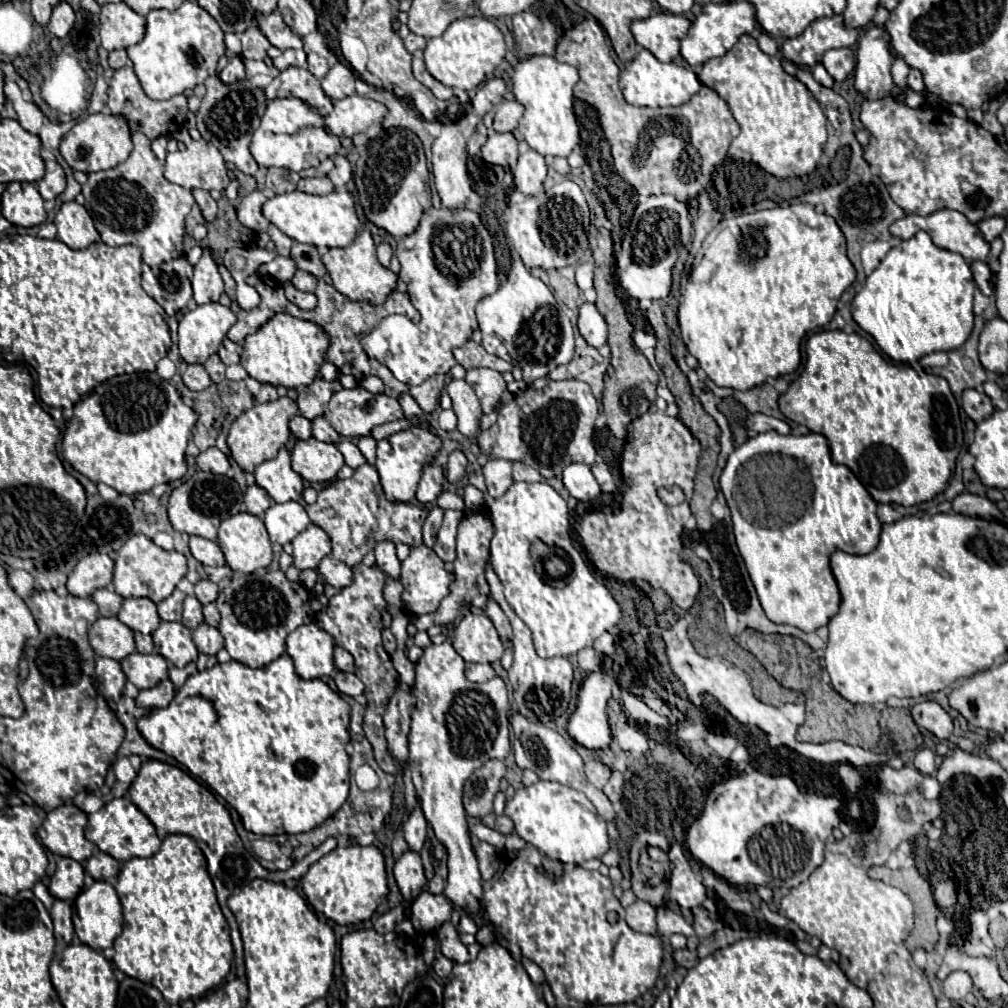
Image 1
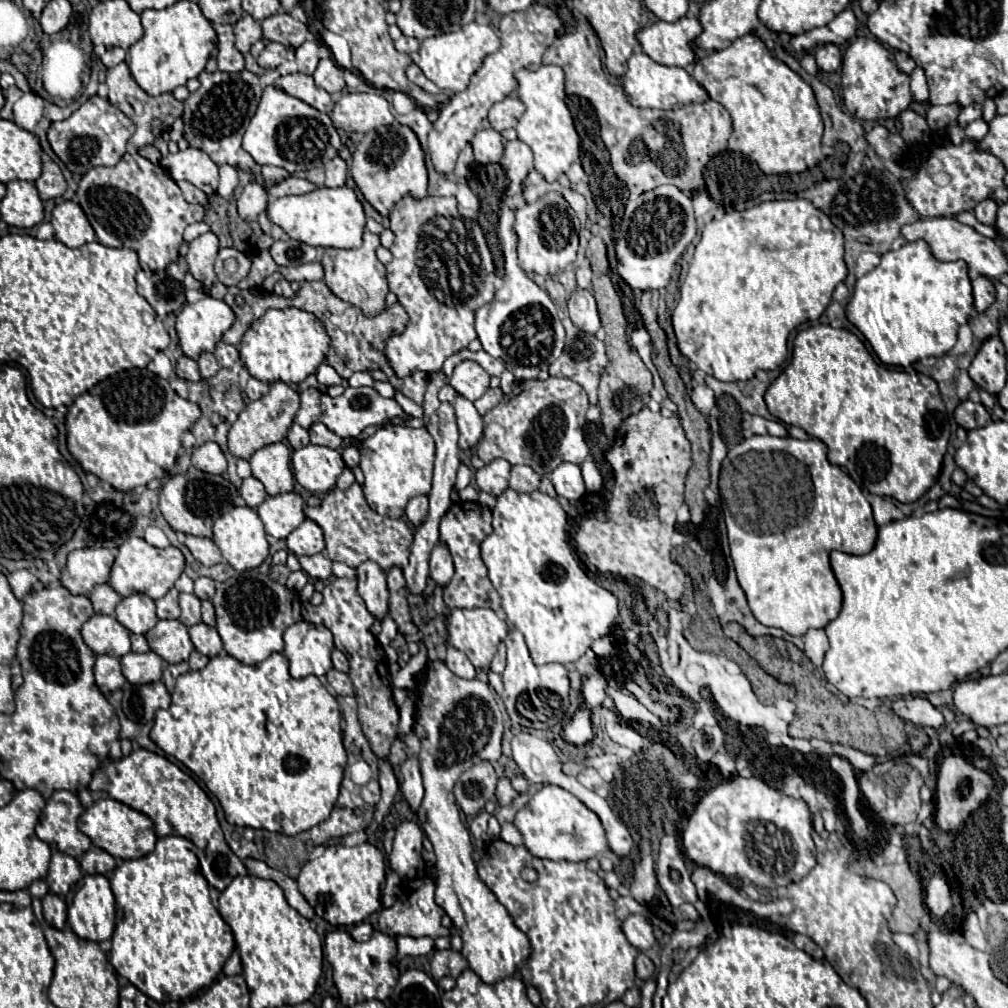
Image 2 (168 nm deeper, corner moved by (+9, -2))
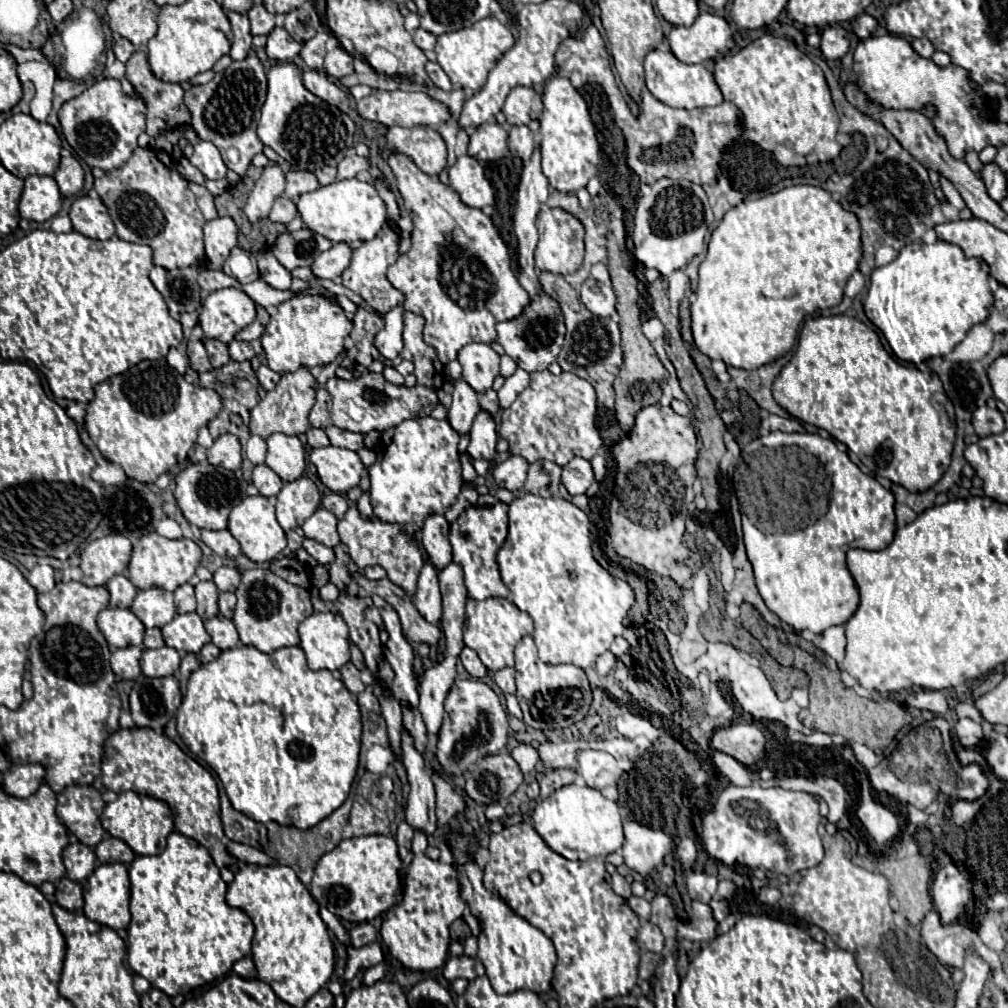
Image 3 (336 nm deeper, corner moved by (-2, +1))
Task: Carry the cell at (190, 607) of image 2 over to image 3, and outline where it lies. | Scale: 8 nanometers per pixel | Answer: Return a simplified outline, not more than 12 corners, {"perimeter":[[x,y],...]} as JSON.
{"perimeter":[[212,581],[196,587],[202,621],[218,615],[218,589]]}

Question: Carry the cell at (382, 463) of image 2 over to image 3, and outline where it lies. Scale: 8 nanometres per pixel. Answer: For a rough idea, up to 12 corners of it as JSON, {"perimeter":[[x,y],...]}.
{"perimeter":[[434,417],[382,433],[374,515],[414,535],[462,485],[458,435]]}

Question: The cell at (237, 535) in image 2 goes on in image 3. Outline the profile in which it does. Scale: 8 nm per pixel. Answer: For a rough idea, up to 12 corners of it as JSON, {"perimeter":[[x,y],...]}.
{"perimeter":[[246,497],[230,511],[228,531],[242,555],[272,561],[286,535],[270,499]]}

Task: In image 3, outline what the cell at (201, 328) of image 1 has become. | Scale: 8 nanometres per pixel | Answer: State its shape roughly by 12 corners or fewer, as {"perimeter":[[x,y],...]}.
{"perimeter":[[234,287],[210,293],[198,317],[204,339],[230,343],[254,321]]}

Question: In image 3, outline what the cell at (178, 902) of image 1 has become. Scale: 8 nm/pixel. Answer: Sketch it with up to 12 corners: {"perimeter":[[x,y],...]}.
{"perimeter":[[206,847],[130,867],[128,965],[168,997],[224,977],[254,925]]}

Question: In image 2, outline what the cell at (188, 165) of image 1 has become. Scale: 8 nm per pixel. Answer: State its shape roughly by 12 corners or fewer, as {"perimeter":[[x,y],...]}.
{"perimeter":[[203,150],[167,154],[173,180],[187,180],[207,196],[217,192],[217,164]]}

